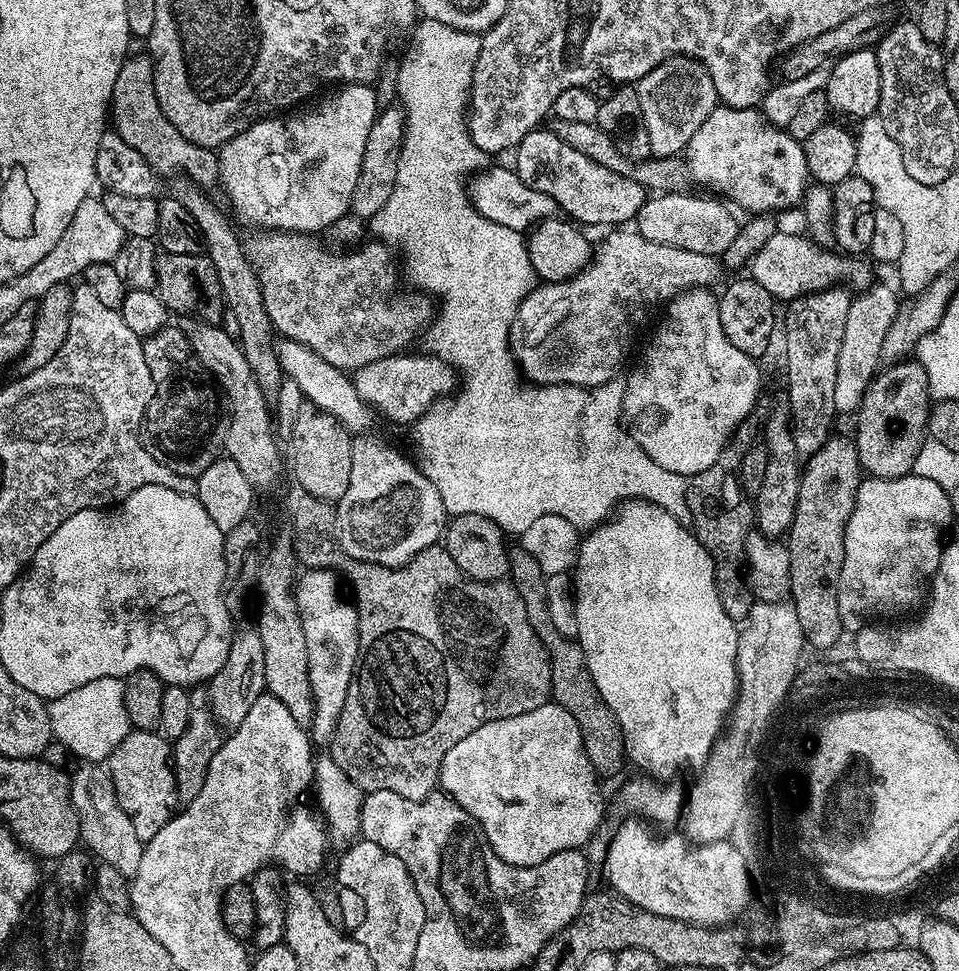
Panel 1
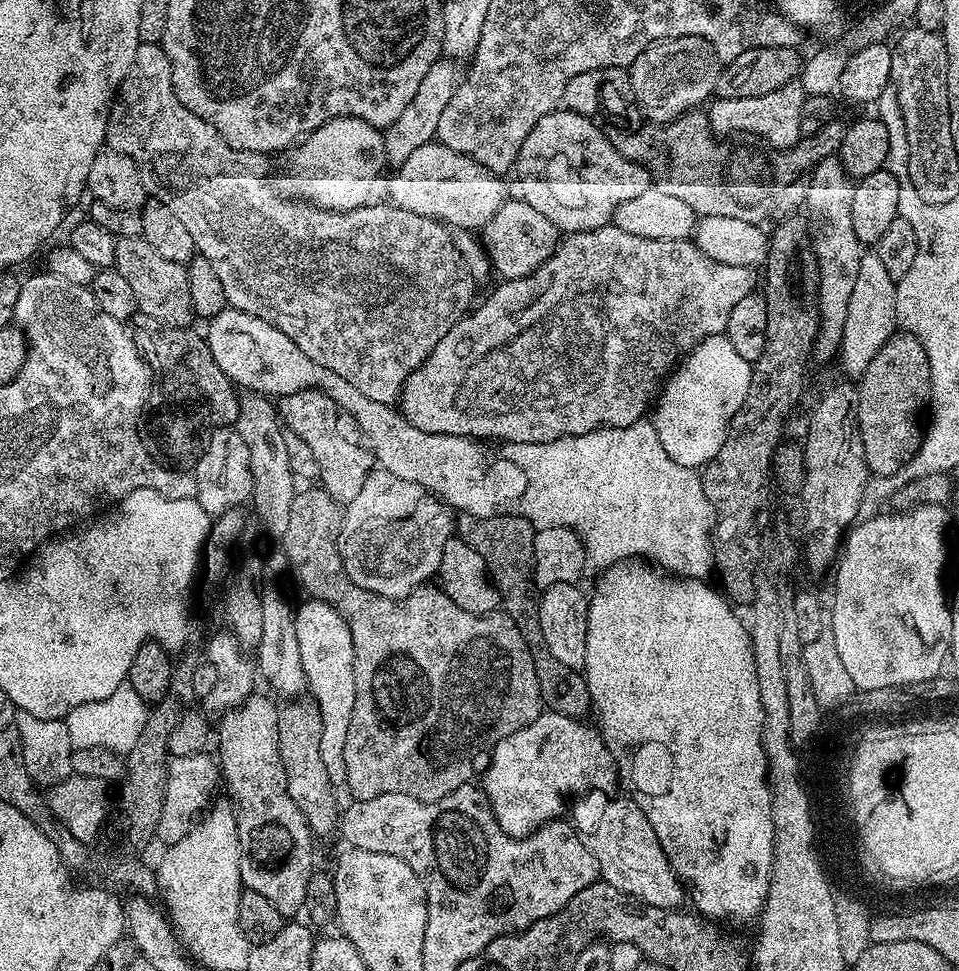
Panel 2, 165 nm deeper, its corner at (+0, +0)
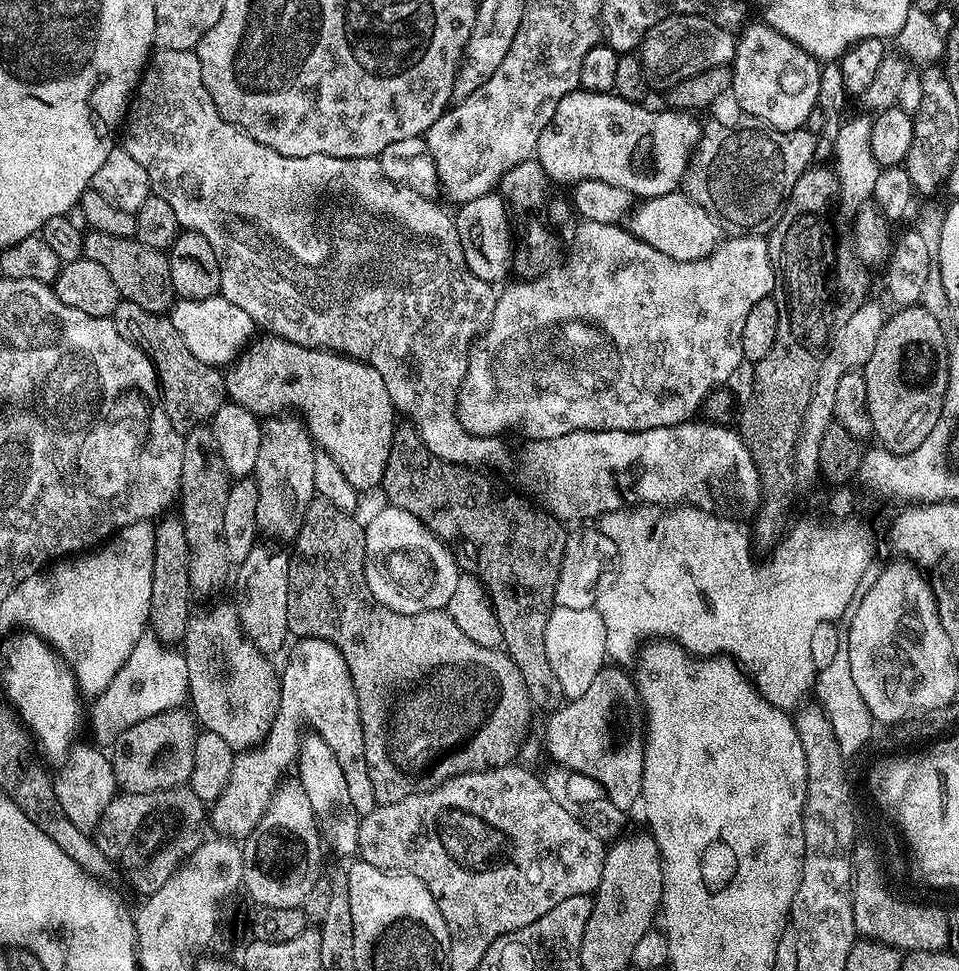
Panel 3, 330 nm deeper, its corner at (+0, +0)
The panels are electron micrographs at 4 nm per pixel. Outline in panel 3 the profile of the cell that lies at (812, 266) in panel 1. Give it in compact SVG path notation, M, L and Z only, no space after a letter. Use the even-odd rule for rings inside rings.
M683 191L654 196L643 201L644 204L635 209L630 218L630 231L654 250L662 250L662 254L670 254L678 262L694 262L704 260L722 243L722 226L709 212L702 210Z

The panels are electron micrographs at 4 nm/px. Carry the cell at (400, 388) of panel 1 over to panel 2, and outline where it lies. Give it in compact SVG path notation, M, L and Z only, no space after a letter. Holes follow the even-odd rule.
M615 226L589 232L569 232L561 239L554 255L546 258L546 262L542 262L534 274L497 283L497 288L481 302L480 309L478 304L475 310L469 311L454 325L450 334L438 342L438 346L434 346L423 366L414 370L404 383L398 401L399 411L411 424L418 426L418 430L426 430L430 434L470 436L481 442L504 440L508 444L541 444L563 436L581 436L599 428L631 428L649 415L660 389L692 349L708 336L727 333L734 306L746 298L746 294L753 292L757 284L758 276L753 269L714 262L714 258L706 258L706 254L702 254L702 250L698 250L691 239L638 238Z

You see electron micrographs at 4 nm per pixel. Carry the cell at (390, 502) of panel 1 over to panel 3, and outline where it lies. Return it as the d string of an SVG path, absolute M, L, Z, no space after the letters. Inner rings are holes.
M383 507L369 518L368 525L364 528L364 584L368 587L367 595L379 607L402 614L443 609L458 579L455 555L421 520L414 518L414 514L410 514L404 508Z

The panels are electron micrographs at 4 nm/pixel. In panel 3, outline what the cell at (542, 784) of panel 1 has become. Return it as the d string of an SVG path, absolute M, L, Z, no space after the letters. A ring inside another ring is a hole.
M605 666L590 682L590 686L581 696L568 700L547 717L548 725L544 728L544 744L559 767L586 774L604 787L607 800L614 806L625 810L637 807L640 799L642 780L642 720L638 715L638 697L632 680L620 669L620 666Z

